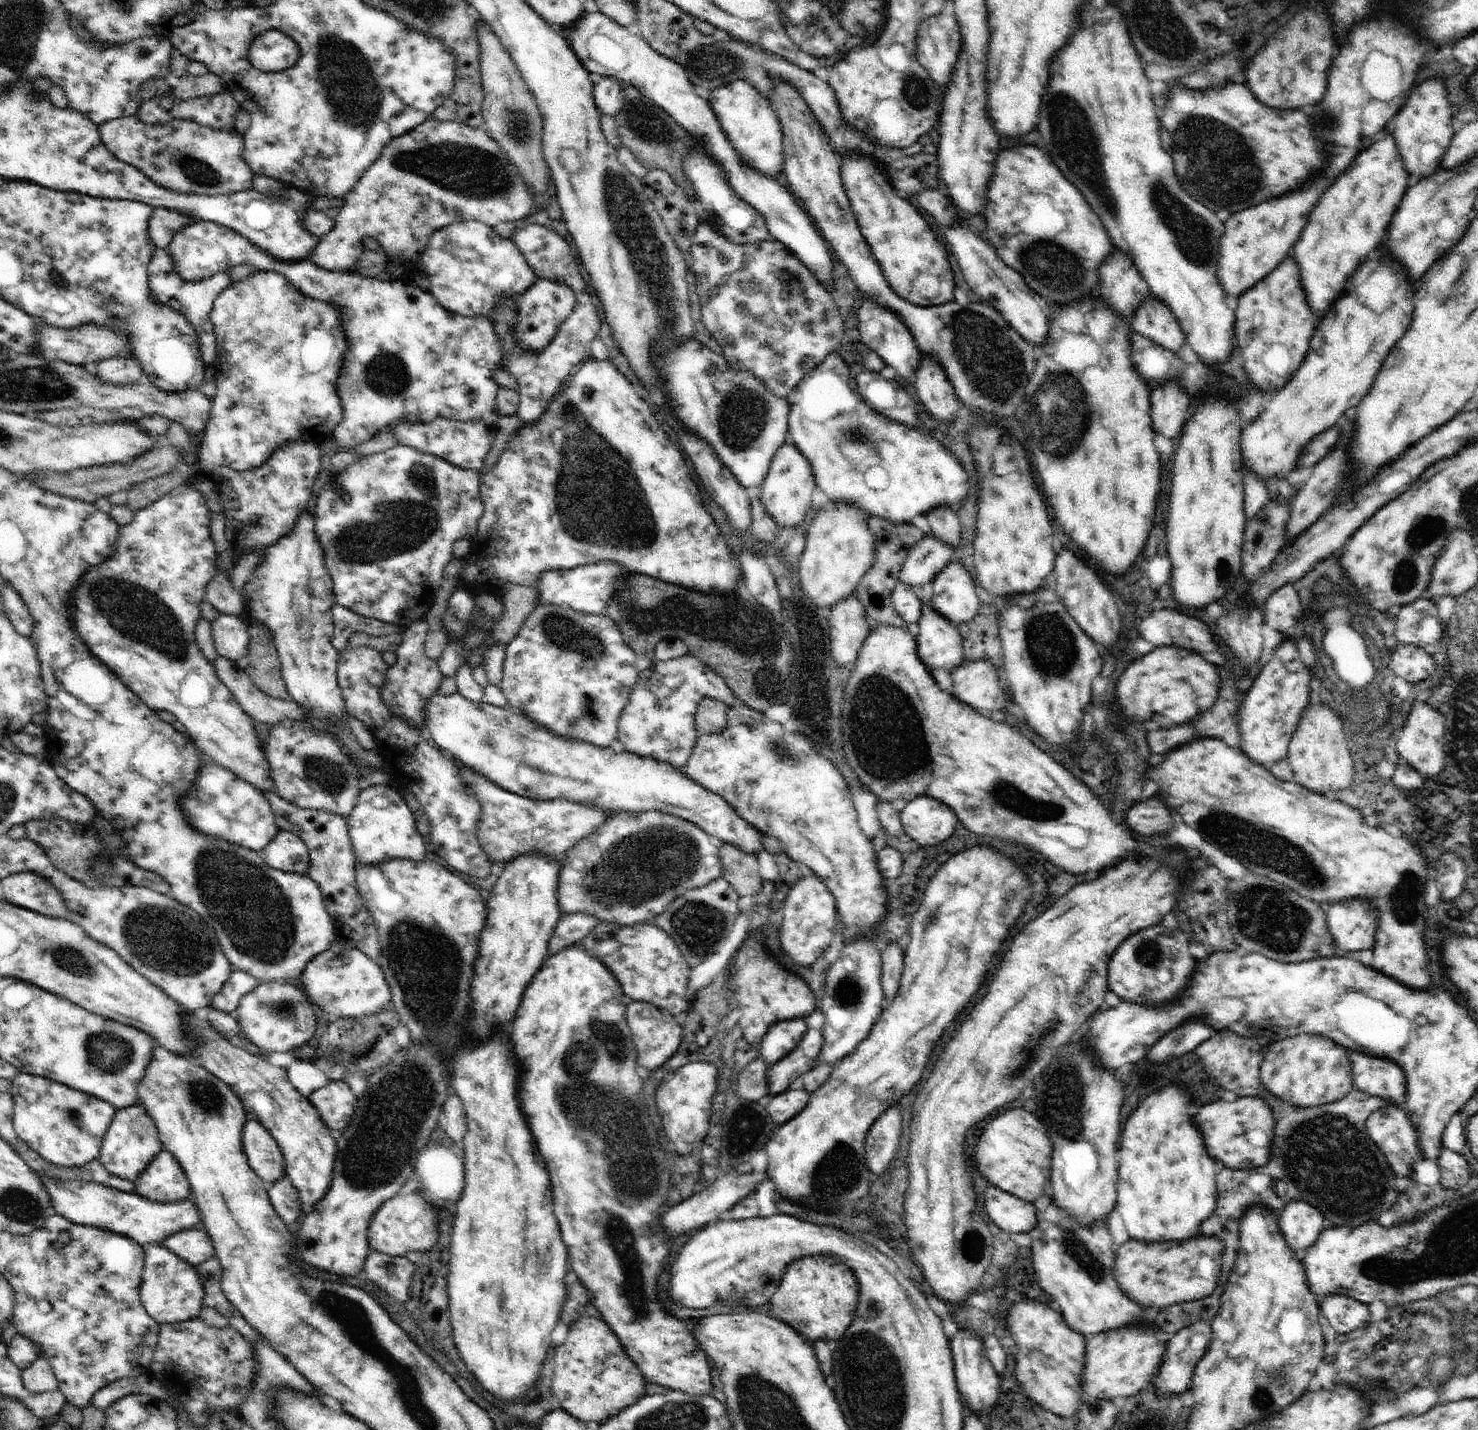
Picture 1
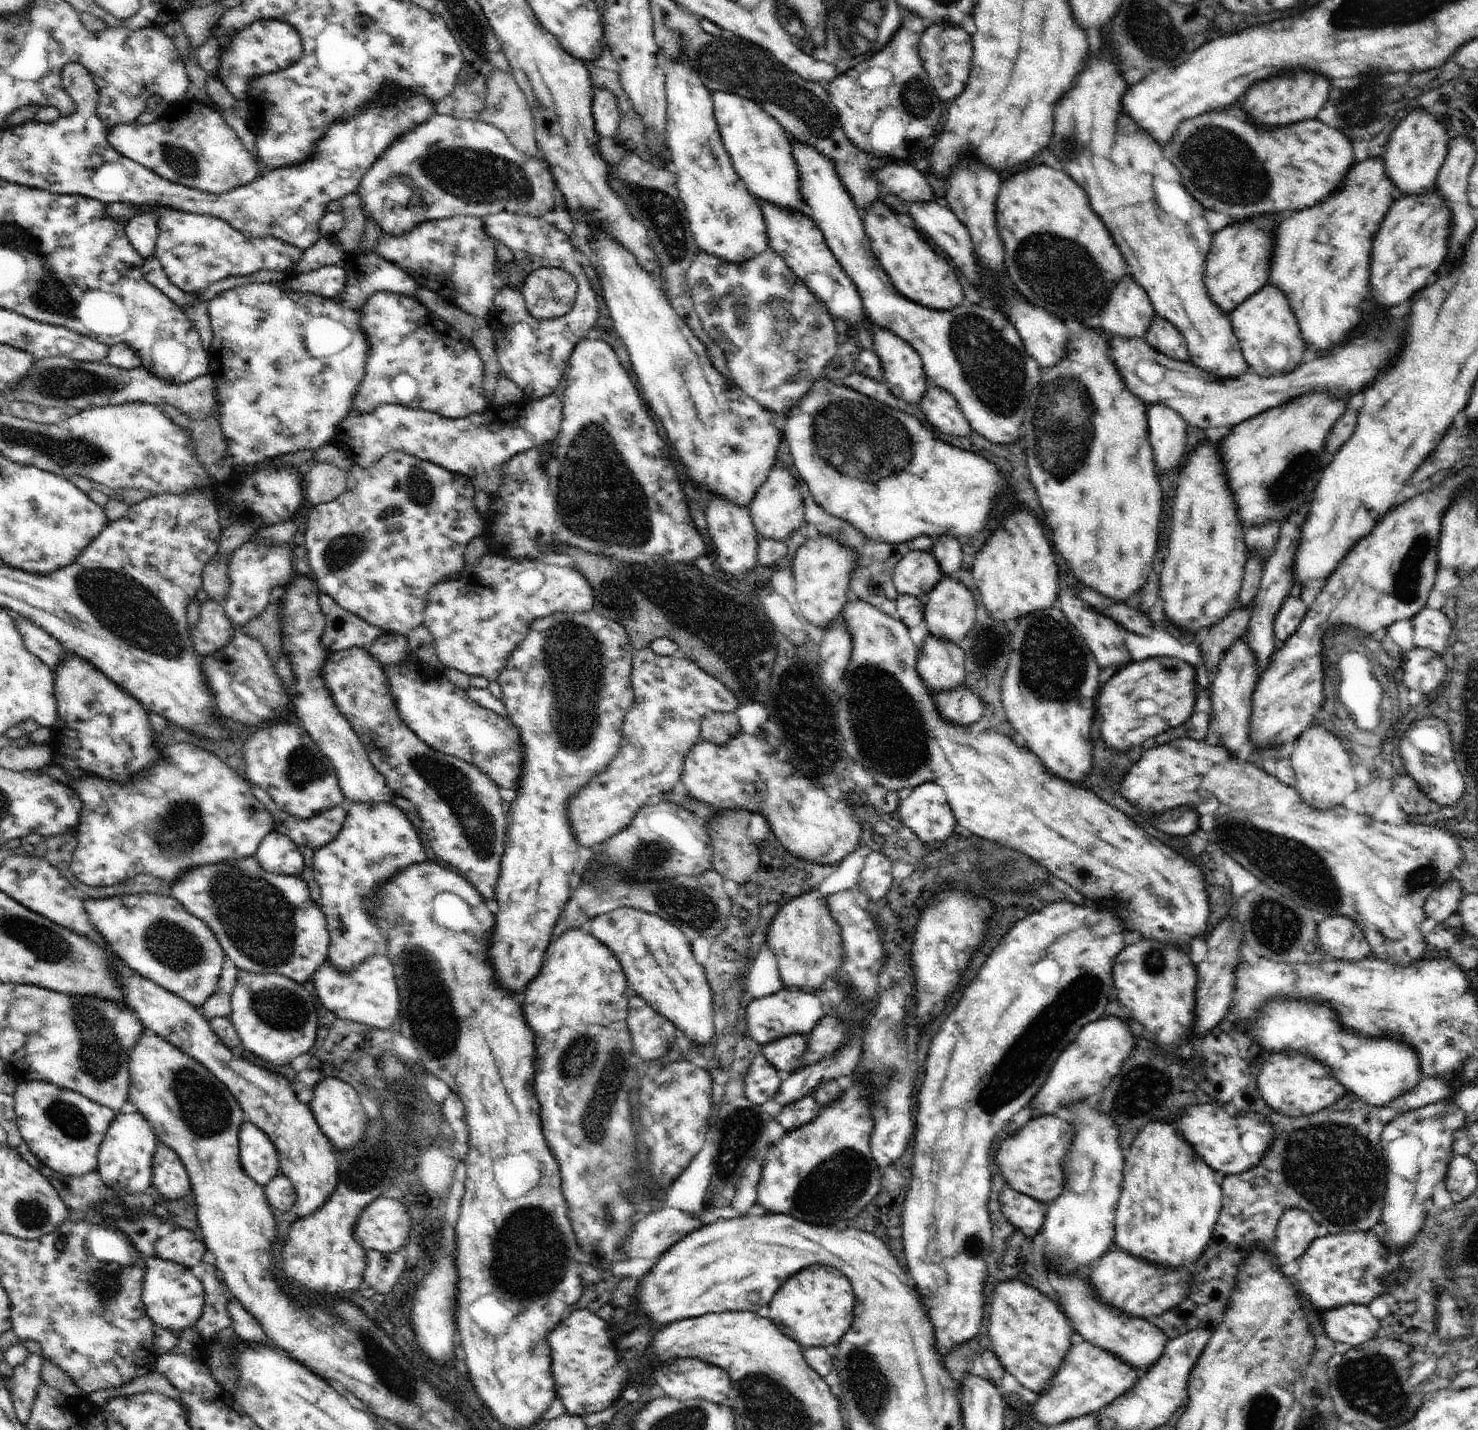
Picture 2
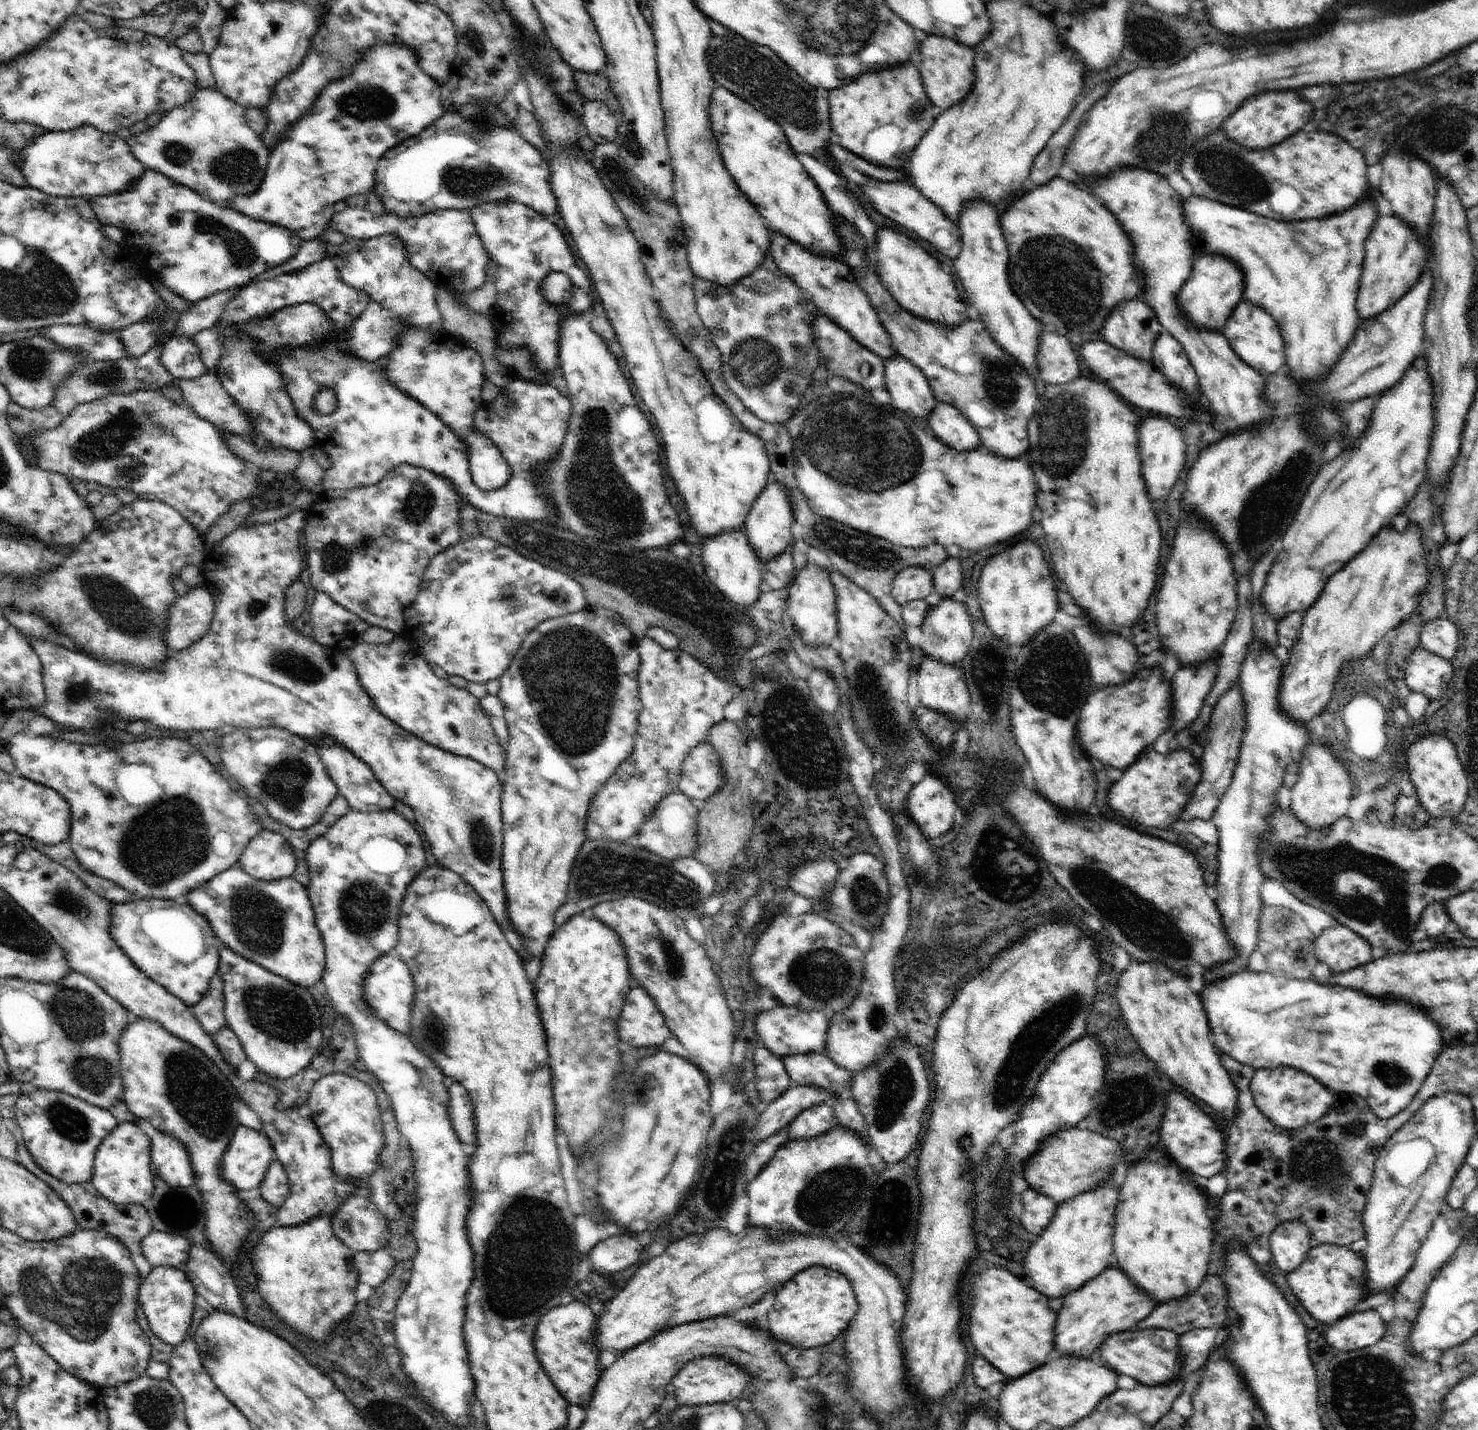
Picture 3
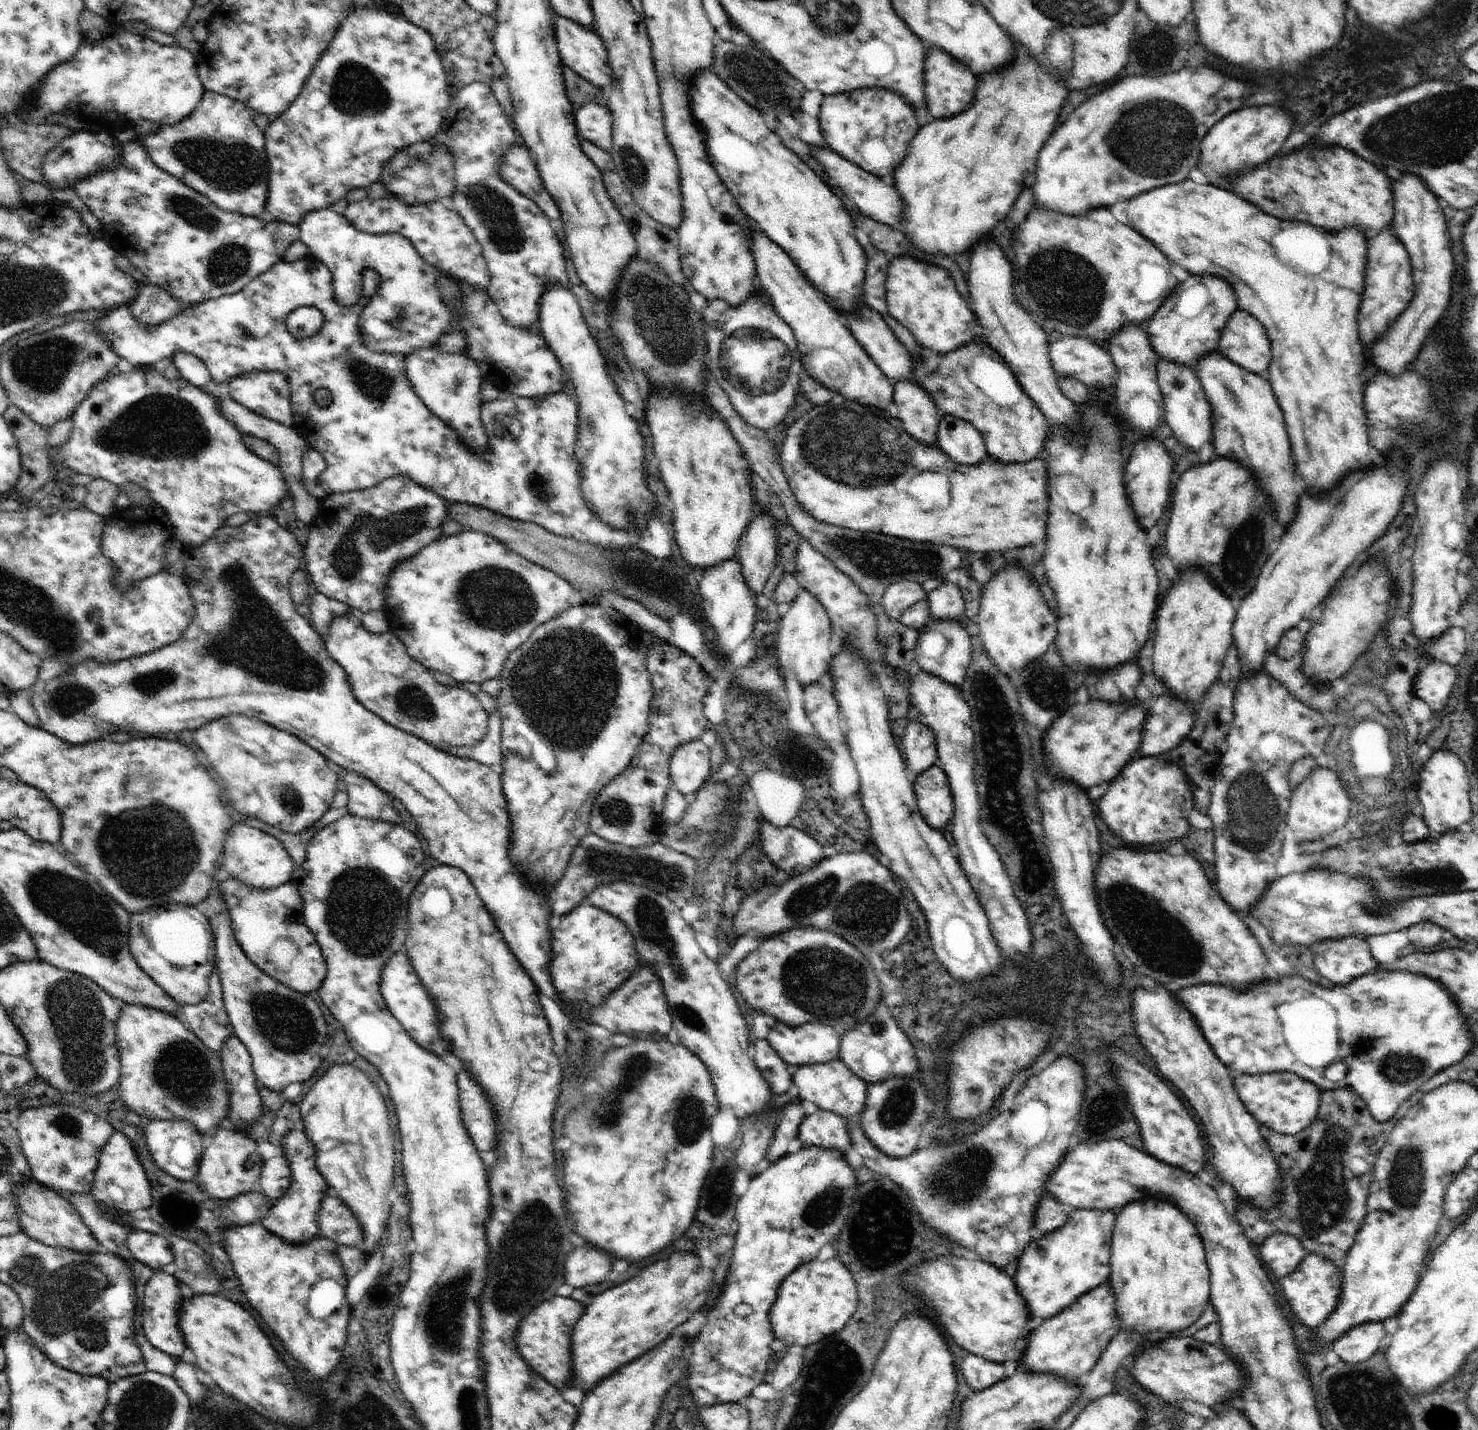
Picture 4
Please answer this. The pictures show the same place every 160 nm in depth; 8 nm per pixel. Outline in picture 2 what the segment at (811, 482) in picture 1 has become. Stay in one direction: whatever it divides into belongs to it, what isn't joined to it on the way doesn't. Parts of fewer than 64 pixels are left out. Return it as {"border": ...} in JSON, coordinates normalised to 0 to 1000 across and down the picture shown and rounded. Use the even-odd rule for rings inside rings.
{"border":[[[524,324],[522,327],[518,337],[512,343],[508,352],[508,362],[514,376],[522,376],[532,380],[533,376],[545,367],[543,341],[539,333],[537,332],[532,326]]]}

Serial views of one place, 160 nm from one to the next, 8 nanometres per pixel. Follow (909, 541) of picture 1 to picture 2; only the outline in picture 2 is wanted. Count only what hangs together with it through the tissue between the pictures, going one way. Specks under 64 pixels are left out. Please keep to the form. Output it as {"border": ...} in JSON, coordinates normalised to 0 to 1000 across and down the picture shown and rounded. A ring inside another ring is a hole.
{"border":[[[526,315],[524,324],[532,326],[532,328],[535,329],[537,332],[539,332],[540,336],[542,337],[544,348],[545,365],[549,371],[555,374],[563,374],[568,378],[570,378],[570,381],[576,383],[581,387],[580,397],[578,398],[574,408],[576,417],[589,422],[591,424],[596,427],[598,429],[608,433],[606,420],[608,414],[604,409],[604,400],[606,396],[615,386],[620,385],[630,385],[630,383],[631,383],[631,376],[628,376],[628,375],[621,375],[620,378],[616,378],[616,379],[593,379],[590,376],[587,376],[583,371],[577,369],[575,365],[570,364],[569,362],[566,362],[562,359],[560,359],[559,356],[557,356],[551,350],[550,345],[548,344],[547,339],[544,336],[541,336],[540,333],[540,329],[537,325],[537,319],[535,318],[535,316],[535,317],[528,318]]]}

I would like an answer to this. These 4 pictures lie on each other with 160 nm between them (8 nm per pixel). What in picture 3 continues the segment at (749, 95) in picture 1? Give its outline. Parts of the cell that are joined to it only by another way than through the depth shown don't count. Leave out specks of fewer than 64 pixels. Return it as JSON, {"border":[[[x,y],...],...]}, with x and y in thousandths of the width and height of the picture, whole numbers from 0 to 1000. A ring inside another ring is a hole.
{"border":[[[492,62],[483,63],[480,83],[483,87],[482,91],[487,92],[486,102],[493,120],[510,143],[510,145],[521,155],[521,158],[535,168],[544,171],[544,173],[548,176],[559,176],[564,180],[568,180],[567,176],[570,171],[564,162],[562,147],[552,127],[549,123],[547,123],[535,103],[530,91]]]}

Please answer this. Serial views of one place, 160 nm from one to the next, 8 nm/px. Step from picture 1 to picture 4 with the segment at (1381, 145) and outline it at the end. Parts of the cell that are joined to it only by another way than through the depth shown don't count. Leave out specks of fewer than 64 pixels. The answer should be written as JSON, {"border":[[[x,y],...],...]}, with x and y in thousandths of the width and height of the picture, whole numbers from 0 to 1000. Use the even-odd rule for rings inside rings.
{"border":[[[801,126],[798,129],[792,129],[792,130],[788,130],[788,131],[783,131],[783,133],[778,133],[778,134],[774,134],[771,136],[770,138],[767,138],[763,145],[762,145],[762,152],[765,155],[765,158],[767,161],[770,161],[770,164],[773,164],[774,166],[779,168],[783,175],[786,175],[788,179],[793,180],[794,183],[797,183],[798,186],[801,186],[804,190],[806,192],[825,192],[827,194],[829,194],[834,201],[836,203],[836,207],[838,207],[838,215],[839,217],[844,217],[846,220],[848,220],[858,231],[859,234],[859,238],[861,238],[861,255],[859,255],[859,267],[861,267],[861,271],[862,271],[862,276],[865,278],[865,283],[869,288],[869,292],[870,292],[870,299],[871,299],[871,305],[873,305],[873,310],[874,310],[874,317],[876,317],[876,322],[877,322],[877,331],[880,331],[885,341],[886,343],[890,343],[890,344],[894,344],[894,343],[901,343],[909,333],[911,330],[915,330],[915,329],[919,329],[919,327],[926,327],[927,326],[927,319],[926,319],[926,299],[924,299],[924,291],[923,291],[923,281],[922,281],[922,266],[920,266],[920,262],[922,262],[922,257],[923,257],[923,249],[922,249],[922,245],[923,245],[923,241],[920,239],[920,234],[919,234],[919,227],[917,227],[917,221],[919,221],[919,217],[920,217],[920,211],[922,211],[922,204],[923,204],[923,192],[924,192],[924,166],[922,164],[922,161],[919,159],[911,159],[911,161],[907,161],[905,164],[901,164],[901,162],[896,162],[896,161],[886,161],[885,165],[882,165],[882,168],[888,168],[890,169],[890,166],[893,166],[892,172],[897,172],[899,178],[899,185],[894,190],[892,192],[882,192],[881,189],[877,189],[876,186],[874,187],[870,187],[869,183],[866,183],[865,180],[862,179],[869,179],[866,178],[865,175],[865,165],[869,168],[866,168],[866,173],[871,173],[871,157],[876,157],[876,155],[870,155],[870,154],[865,154],[865,152],[861,152],[858,150],[855,150],[853,145],[850,145],[848,143],[844,143],[842,140],[839,140],[838,137],[835,136],[831,136],[828,133],[824,133],[821,131],[820,129],[808,129]]]}

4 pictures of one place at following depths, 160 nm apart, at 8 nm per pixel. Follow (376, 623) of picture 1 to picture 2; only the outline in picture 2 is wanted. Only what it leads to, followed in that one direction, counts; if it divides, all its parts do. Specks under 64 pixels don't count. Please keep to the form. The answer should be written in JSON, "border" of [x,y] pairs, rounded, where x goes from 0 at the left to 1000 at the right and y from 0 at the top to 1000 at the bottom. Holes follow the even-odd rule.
{"border":[[[218,414],[216,422],[220,431],[218,450],[225,457],[238,452],[249,455],[250,451],[260,443],[258,440],[232,426],[224,417]]]}

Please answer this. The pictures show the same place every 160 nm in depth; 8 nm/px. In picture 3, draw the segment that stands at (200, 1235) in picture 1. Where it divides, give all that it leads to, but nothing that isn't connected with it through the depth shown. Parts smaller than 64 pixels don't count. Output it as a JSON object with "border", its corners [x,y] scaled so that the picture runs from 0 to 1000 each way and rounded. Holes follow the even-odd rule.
{"border":[[[103,859],[96,866],[95,876],[104,886],[111,885],[119,887],[128,883],[130,871],[127,866]]]}

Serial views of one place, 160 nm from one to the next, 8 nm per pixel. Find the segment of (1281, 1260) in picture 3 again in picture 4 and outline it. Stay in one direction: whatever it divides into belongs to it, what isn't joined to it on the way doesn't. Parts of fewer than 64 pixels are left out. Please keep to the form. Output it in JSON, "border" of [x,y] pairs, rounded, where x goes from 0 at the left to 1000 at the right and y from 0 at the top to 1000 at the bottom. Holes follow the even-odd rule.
{"border":[[[870,862],[859,864],[853,871],[854,881],[866,894],[875,890],[886,877],[879,866]]]}

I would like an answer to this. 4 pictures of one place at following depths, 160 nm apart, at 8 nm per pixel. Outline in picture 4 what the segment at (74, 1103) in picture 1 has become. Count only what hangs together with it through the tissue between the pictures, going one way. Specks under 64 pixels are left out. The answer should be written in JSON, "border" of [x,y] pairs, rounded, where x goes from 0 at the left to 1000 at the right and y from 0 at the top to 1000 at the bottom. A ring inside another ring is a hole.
{"border":[[[45,772],[22,774],[16,776],[12,783],[14,805],[20,813],[22,824],[42,836],[61,834],[70,801],[78,791],[76,786],[64,778]]]}

